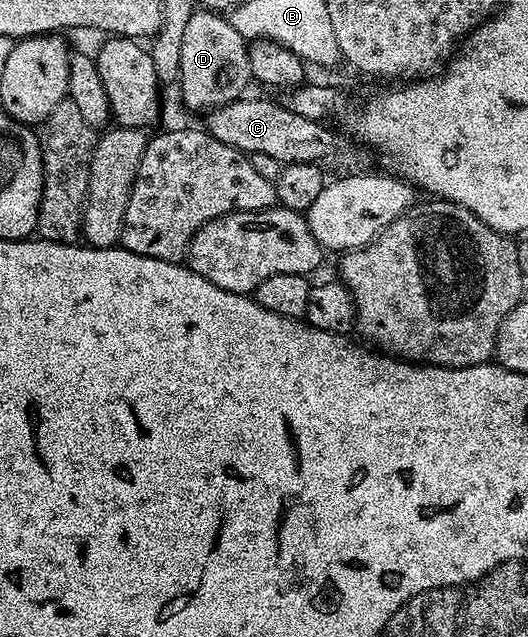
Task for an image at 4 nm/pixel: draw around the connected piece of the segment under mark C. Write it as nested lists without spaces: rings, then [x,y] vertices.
[[[241,97],[236,102],[227,103],[225,106],[215,107],[208,111],[206,122],[203,122],[204,129],[209,131],[215,140],[223,140],[223,144],[231,144],[231,148],[241,150],[244,154],[258,156],[262,154],[265,158],[274,158],[280,164],[320,164],[328,168],[337,162],[345,154],[345,142],[333,130],[328,130],[328,125],[307,120],[307,116],[299,116],[282,106],[280,101],[268,102],[268,97],[259,99],[247,99]]]

